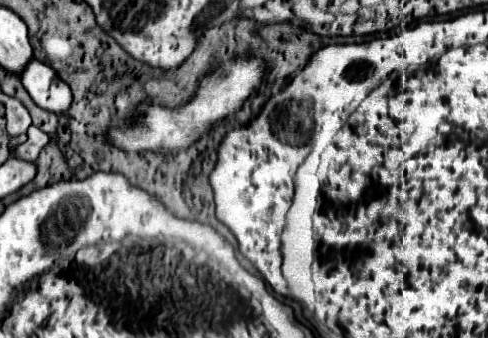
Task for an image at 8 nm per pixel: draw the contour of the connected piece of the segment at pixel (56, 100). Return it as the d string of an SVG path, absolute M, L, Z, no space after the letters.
M31 60L21 74L21 82L39 108L53 114L65 114L69 110L73 100L71 90L51 66Z

